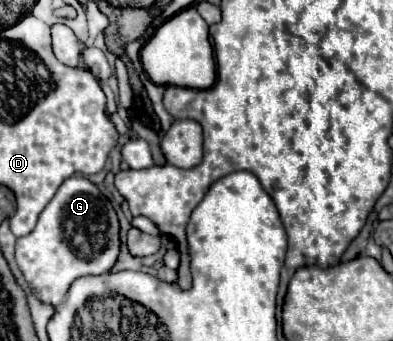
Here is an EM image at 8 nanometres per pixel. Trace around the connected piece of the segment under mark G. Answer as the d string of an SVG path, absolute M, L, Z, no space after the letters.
M69 176L45 210L31 234L17 238L17 264L39 300L61 304L69 286L89 274L105 274L119 254L119 220L111 202L85 176Z

